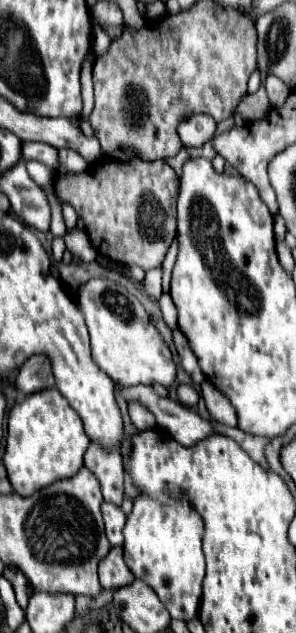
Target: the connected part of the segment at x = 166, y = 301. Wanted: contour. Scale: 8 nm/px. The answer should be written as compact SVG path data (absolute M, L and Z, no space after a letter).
M162 294L160 298L160 310L162 310L162 316L164 316L164 322L168 324L170 330L176 330L178 328L178 322L176 322L176 306L172 302L172 298L168 294Z

